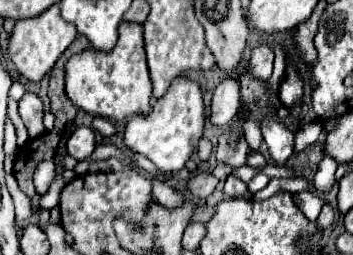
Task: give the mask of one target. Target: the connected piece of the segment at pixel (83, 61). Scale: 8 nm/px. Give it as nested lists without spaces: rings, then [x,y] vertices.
[[[123,21],[119,25],[119,41],[111,51],[97,51],[97,49],[85,49],[77,55],[73,55],[65,67],[65,91],[73,105],[79,109],[91,113],[109,117],[111,121],[127,121],[127,117],[133,117],[137,113],[151,111],[149,99],[151,99],[151,77],[147,69],[145,59],[145,47],[143,47],[143,27],[139,23],[127,23]]]

